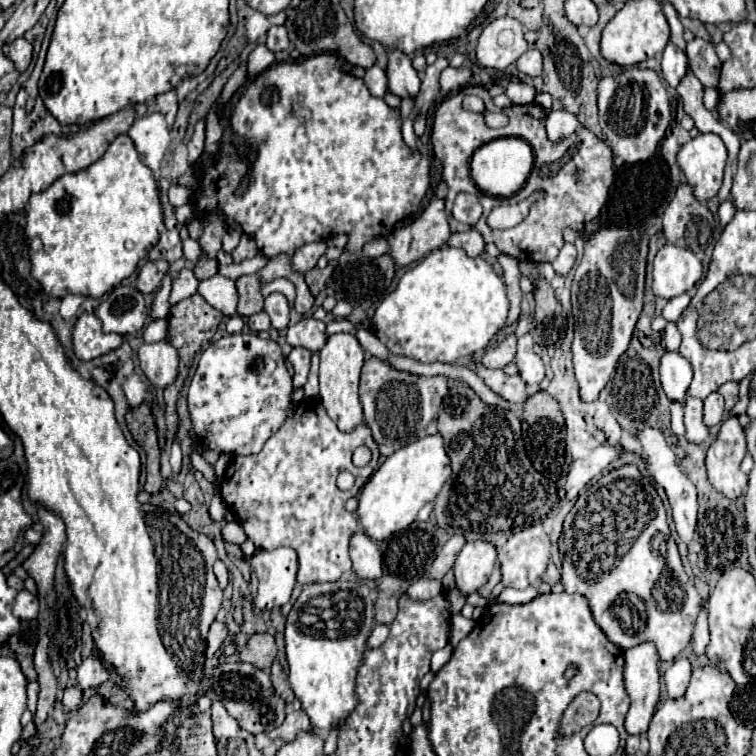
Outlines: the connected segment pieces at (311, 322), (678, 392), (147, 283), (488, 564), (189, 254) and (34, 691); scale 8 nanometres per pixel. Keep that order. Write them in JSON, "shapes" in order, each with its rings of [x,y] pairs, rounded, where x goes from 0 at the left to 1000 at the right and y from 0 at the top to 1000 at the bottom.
{"shapes":[[[[403,421],[403,423],[393,426],[390,431],[380,434],[380,452],[385,458],[403,458],[411,466],[419,466],[419,463],[425,463],[430,450],[433,450],[433,444],[430,444],[427,423]]],[[[896,463],[880,466],[874,471],[874,508],[885,529],[906,529],[906,519],[911,516],[911,505],[917,500],[917,489],[909,474],[903,474]]],[[[192,347],[181,365],[181,381],[189,389],[200,389],[213,378],[213,370],[216,370],[216,360],[210,360],[202,347]]],[[[620,717],[602,741],[602,772],[612,788],[631,783],[647,767],[657,741],[657,728],[647,717]]],[[[247,315],[242,317],[242,339],[253,347],[258,347],[263,339],[266,339],[266,328],[261,325],[261,320],[255,315]]],[[[41,899],[41,902],[36,905],[36,937],[37,939],[41,939],[42,944],[46,944],[49,939],[50,917],[50,902],[46,902],[46,899]]]]}

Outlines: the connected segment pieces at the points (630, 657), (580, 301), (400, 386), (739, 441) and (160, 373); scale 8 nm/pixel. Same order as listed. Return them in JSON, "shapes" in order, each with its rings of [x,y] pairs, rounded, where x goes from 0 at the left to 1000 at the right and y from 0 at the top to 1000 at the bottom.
{"shapes":[[[[848,849],[848,852],[827,860],[824,868],[827,868],[824,899],[827,899],[827,913],[835,923],[835,937],[827,947],[827,966],[829,966],[829,971],[853,971],[858,963],[861,947],[866,944],[866,934],[872,929],[872,910],[874,910],[869,854],[864,849]]],[[[798,302],[774,323],[774,339],[763,352],[763,365],[755,381],[758,421],[761,421],[761,447],[758,447],[758,487],[766,508],[766,521],[771,532],[784,532],[798,511],[808,503],[816,476],[832,460],[835,442],[840,437],[843,421],[851,410],[851,376],[853,376],[853,347],[856,347],[856,320],[858,312],[848,302]]],[[[496,471],[485,474],[478,489],[475,524],[483,561],[491,566],[501,598],[507,603],[517,603],[522,595],[554,579],[578,574],[578,545],[589,521],[591,521],[591,500],[583,497],[562,500],[525,489]]],[[[964,550],[954,561],[951,577],[938,590],[933,606],[938,638],[959,659],[975,661],[988,643],[988,630],[978,619],[985,598],[988,593],[985,593],[983,566],[975,550]]],[[[221,450],[189,455],[181,471],[187,479],[187,489],[202,511],[218,513],[234,497],[234,463],[229,463]]]]}

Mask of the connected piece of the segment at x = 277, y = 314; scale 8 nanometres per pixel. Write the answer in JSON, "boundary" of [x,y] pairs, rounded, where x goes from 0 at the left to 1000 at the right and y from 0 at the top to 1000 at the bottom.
{"boundary":[[[356,389],[351,394],[351,413],[358,421],[358,431],[364,437],[374,437],[382,429],[382,405],[374,389]]]}

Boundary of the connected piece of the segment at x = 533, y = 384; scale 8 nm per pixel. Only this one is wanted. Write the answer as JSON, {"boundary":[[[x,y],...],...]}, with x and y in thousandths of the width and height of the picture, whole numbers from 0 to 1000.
{"boundary":[[[692,442],[684,452],[681,481],[687,487],[687,497],[697,508],[697,513],[710,513],[713,505],[721,500],[721,479],[705,466],[705,447],[702,442]]]}

